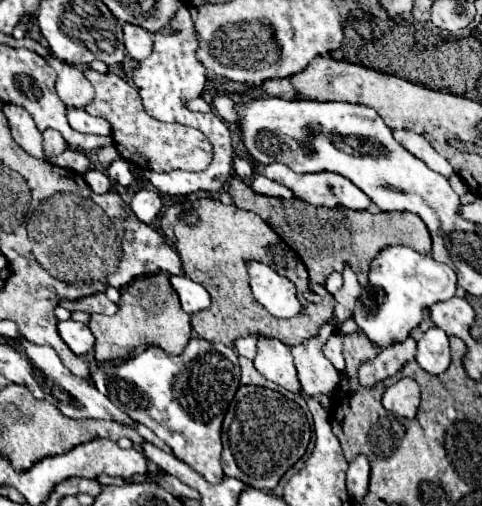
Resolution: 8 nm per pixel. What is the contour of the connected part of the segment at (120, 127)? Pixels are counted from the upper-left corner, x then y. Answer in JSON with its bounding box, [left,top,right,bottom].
[84,70,212,172]

